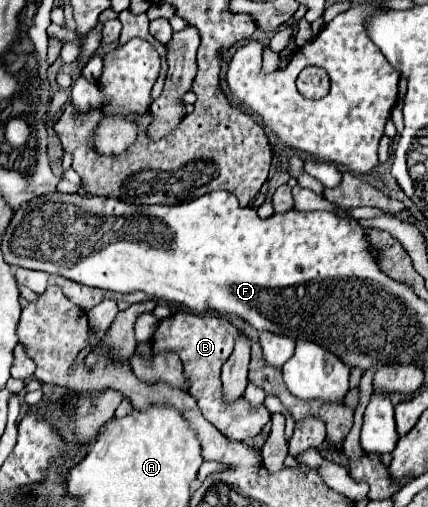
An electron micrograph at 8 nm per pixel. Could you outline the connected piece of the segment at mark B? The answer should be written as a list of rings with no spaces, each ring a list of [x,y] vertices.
[[[177,313],[163,321],[159,321],[157,331],[153,335],[153,349],[155,351],[175,351],[183,359],[185,375],[191,383],[189,393],[195,397],[203,417],[213,423],[227,439],[245,441],[249,437],[259,435],[261,427],[269,421],[267,409],[249,409],[249,405],[241,399],[235,405],[227,405],[221,397],[221,367],[229,359],[235,347],[235,339],[243,333],[231,325],[229,319],[213,313]]]

